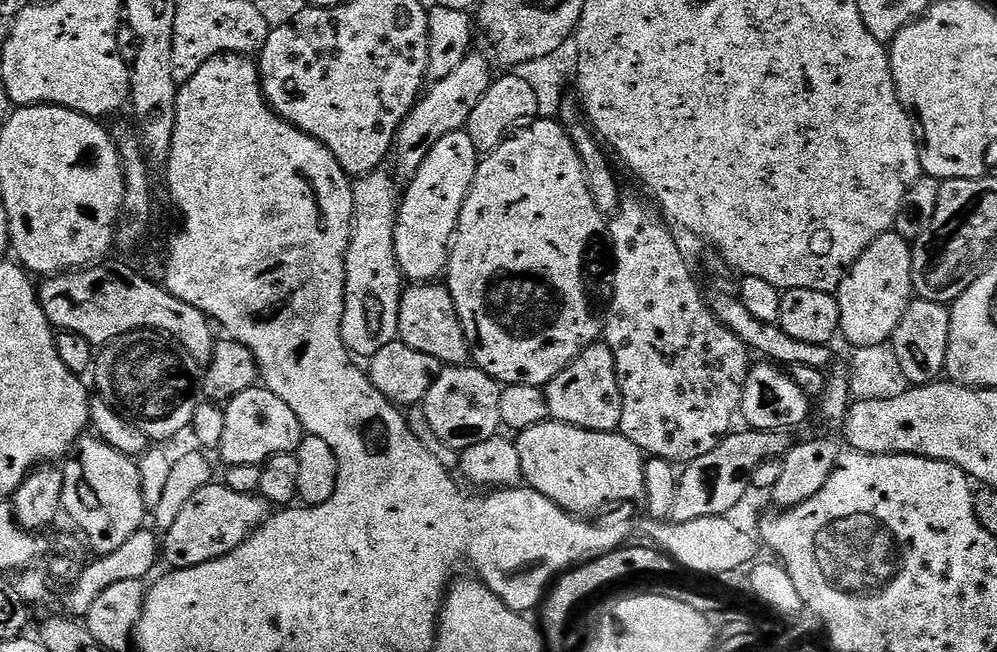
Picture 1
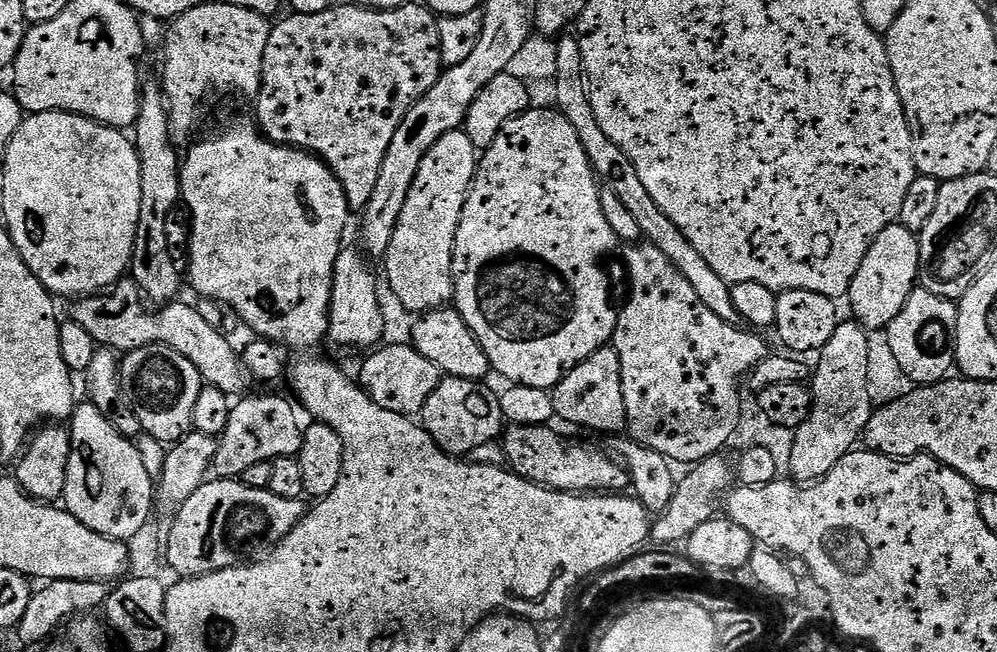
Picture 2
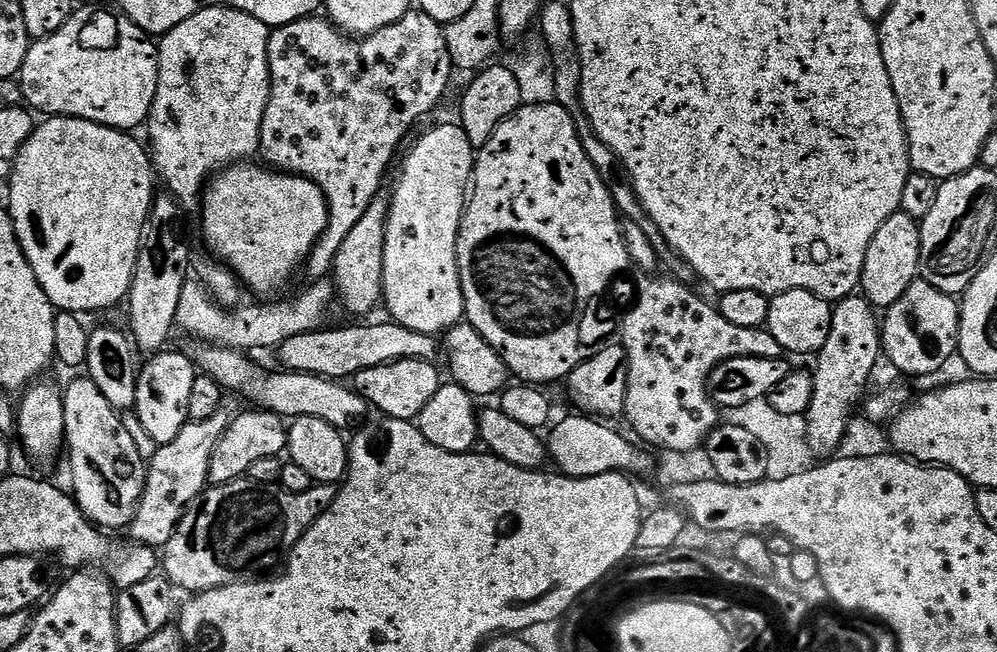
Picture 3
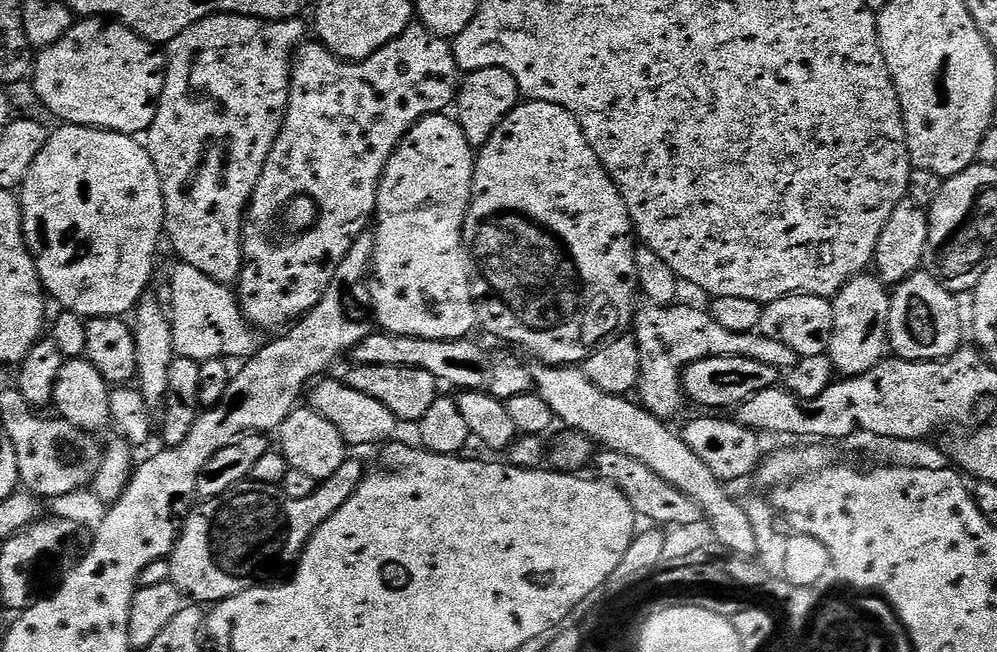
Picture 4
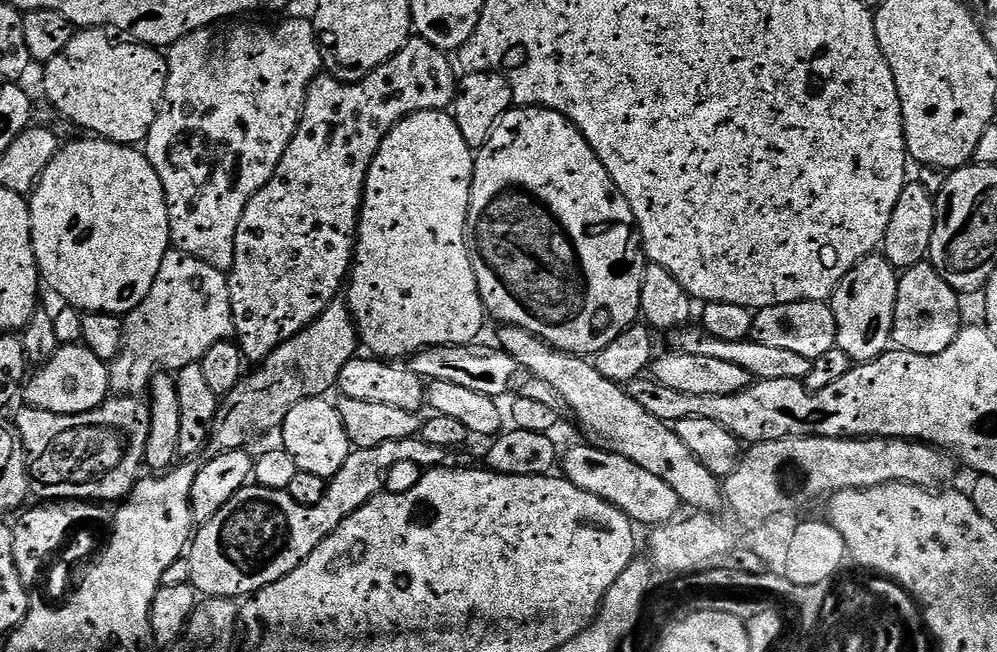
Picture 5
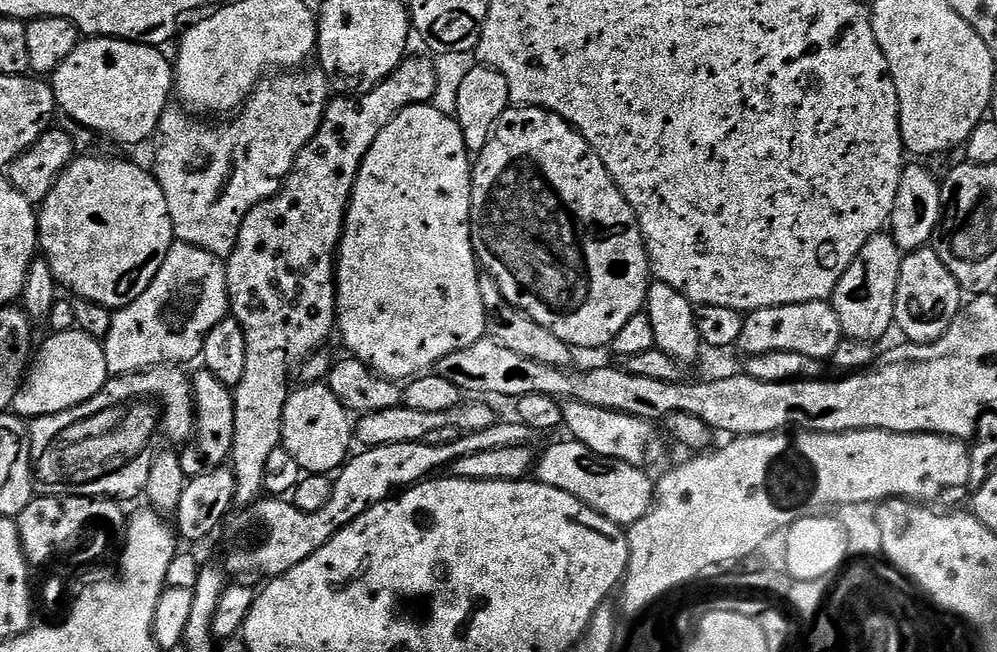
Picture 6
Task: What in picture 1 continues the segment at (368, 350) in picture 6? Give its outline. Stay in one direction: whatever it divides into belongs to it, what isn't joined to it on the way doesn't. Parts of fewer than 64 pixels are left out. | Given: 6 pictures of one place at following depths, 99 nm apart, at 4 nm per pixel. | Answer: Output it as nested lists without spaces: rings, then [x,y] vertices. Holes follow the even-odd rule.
[[[466,130],[446,134],[426,154],[426,162],[418,166],[418,174],[407,181],[405,192],[398,204],[396,229],[394,230],[394,250],[405,281],[418,284],[436,282],[445,275],[448,254],[456,235],[456,223],[460,221],[462,206],[474,182],[478,153],[470,134]]]

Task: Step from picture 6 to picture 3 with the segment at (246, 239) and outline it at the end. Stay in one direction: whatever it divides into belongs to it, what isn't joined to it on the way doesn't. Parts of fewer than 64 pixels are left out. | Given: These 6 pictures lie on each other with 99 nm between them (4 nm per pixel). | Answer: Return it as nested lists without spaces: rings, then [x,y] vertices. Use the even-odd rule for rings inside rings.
[[[419,10],[407,12],[398,18],[398,22],[359,38],[341,32],[331,20],[319,15],[271,29],[268,57],[272,93],[262,120],[259,155],[264,156],[263,163],[275,171],[305,176],[319,186],[328,200],[328,229],[308,255],[306,272],[312,278],[324,278],[333,271],[338,249],[346,234],[350,234],[350,230],[361,221],[362,214],[370,210],[370,202],[381,195],[384,175],[400,143],[447,94],[454,69],[444,30],[445,25]]]

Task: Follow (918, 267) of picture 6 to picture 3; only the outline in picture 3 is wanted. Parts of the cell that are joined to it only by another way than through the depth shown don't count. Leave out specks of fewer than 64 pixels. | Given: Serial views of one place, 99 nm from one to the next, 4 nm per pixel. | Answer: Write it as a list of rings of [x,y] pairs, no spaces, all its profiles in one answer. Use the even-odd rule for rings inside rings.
[[[918,278],[890,306],[882,316],[882,352],[894,367],[908,376],[932,376],[939,368],[948,364],[951,356],[957,355],[960,347],[960,305],[953,297],[946,295],[942,290],[930,286],[924,279]]]

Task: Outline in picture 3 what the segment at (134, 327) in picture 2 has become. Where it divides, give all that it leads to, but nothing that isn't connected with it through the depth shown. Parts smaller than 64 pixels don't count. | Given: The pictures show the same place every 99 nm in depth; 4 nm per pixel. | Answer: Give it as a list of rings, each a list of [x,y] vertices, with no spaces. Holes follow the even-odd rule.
[[[200,346],[194,352],[194,360],[199,371],[205,376],[214,378],[225,393],[240,394],[244,392],[245,401],[254,400],[259,409],[273,412],[281,418],[322,418],[322,422],[330,422],[330,426],[341,430],[348,430],[351,424],[359,425],[370,405],[355,387],[344,382],[327,380],[325,376],[314,374],[302,374],[287,370],[275,370],[267,372],[260,364],[251,364],[245,353],[235,348],[222,348],[219,346]]]

